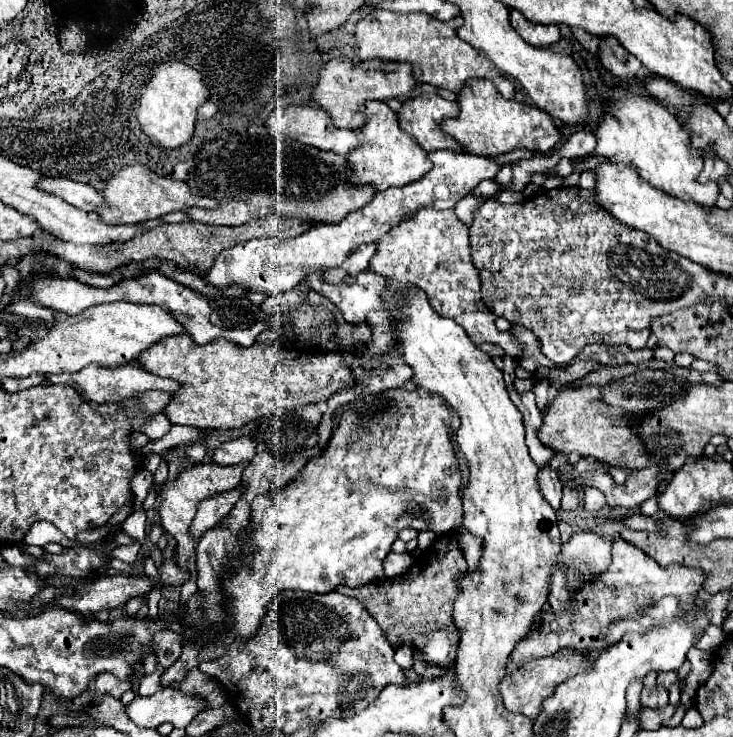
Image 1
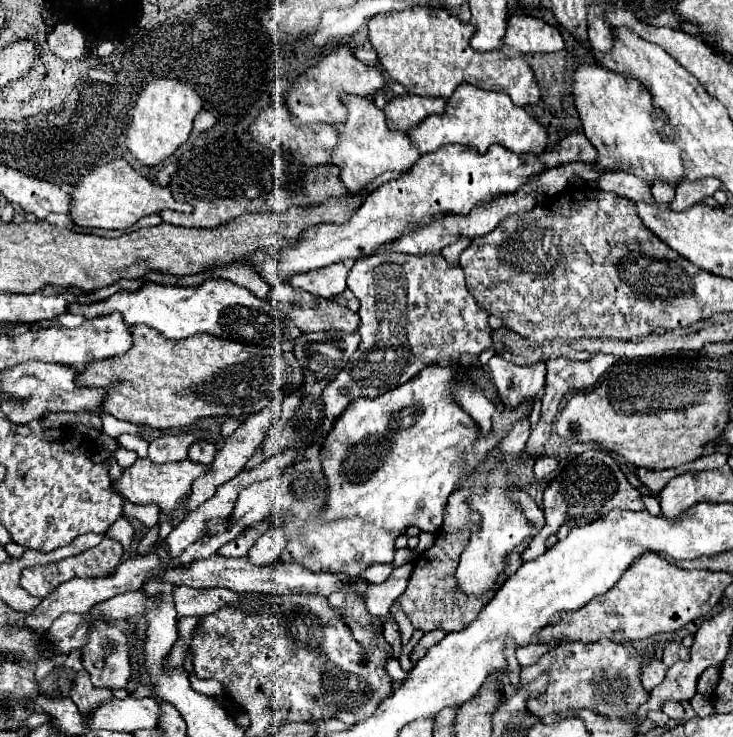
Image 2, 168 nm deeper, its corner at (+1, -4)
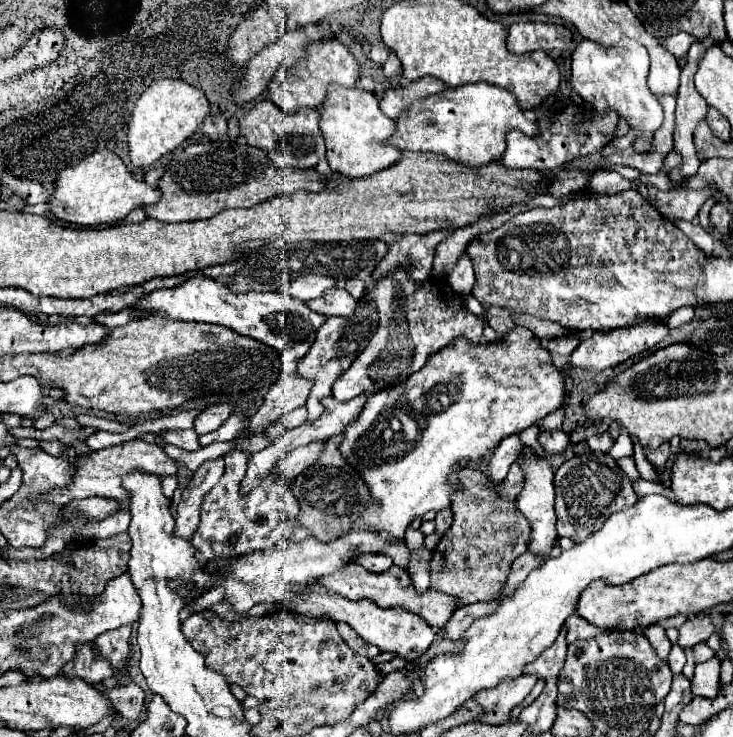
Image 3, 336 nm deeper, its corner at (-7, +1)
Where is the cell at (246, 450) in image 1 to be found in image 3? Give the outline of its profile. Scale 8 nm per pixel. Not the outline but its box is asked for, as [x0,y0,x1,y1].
[162,430,200,450]

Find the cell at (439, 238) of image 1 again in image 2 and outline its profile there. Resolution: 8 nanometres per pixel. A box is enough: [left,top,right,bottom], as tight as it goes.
[322,251,492,421]

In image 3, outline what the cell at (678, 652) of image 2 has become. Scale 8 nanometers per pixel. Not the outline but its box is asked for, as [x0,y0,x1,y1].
[678,614,714,648]

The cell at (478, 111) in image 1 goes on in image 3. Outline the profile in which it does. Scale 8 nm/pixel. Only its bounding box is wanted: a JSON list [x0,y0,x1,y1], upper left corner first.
[388,82,538,166]

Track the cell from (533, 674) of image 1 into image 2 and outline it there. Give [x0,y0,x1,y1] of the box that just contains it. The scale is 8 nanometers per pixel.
[520,641,650,719]

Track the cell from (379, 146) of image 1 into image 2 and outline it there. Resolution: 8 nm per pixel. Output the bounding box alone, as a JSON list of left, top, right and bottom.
[332,97,420,193]

